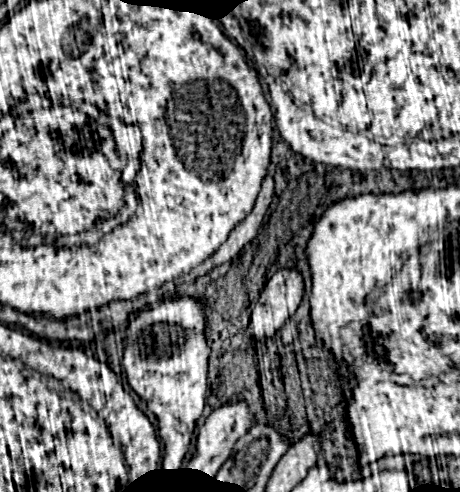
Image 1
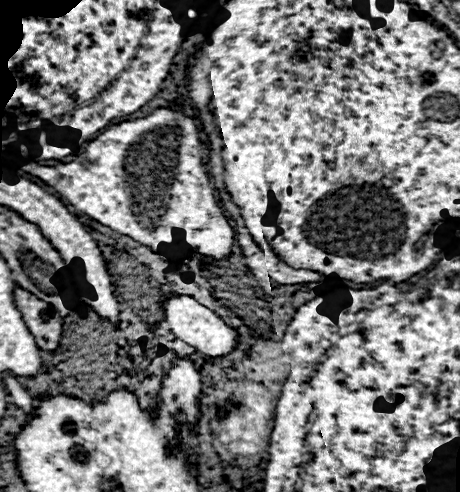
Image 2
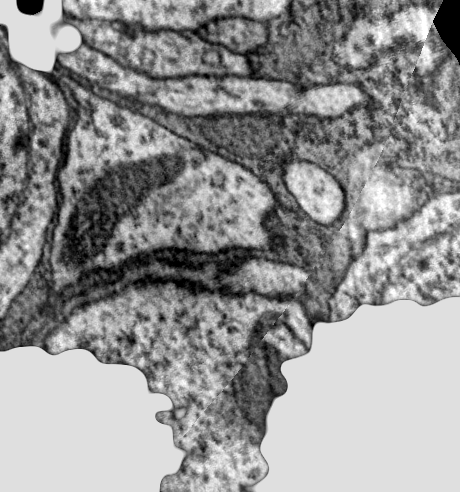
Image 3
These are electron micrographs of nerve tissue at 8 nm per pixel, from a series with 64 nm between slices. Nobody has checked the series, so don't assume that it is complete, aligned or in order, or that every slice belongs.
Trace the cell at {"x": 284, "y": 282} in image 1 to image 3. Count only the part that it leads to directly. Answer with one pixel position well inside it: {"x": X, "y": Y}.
{"x": 320, "y": 195}

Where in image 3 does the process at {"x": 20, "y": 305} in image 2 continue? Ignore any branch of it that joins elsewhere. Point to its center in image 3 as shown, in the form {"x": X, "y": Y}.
{"x": 243, "y": 35}

